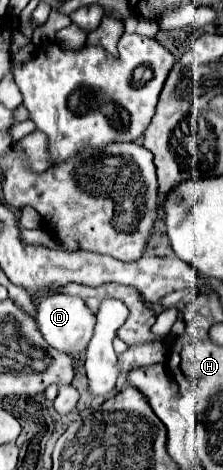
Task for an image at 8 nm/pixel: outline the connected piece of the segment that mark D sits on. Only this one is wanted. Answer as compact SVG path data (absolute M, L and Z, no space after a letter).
M53 294L49 298L43 298L37 304L37 310L33 314L33 320L39 326L39 332L43 334L45 342L53 346L59 352L71 354L71 356L83 356L95 328L95 314L85 306L85 302L77 296L63 296L63 294Z

